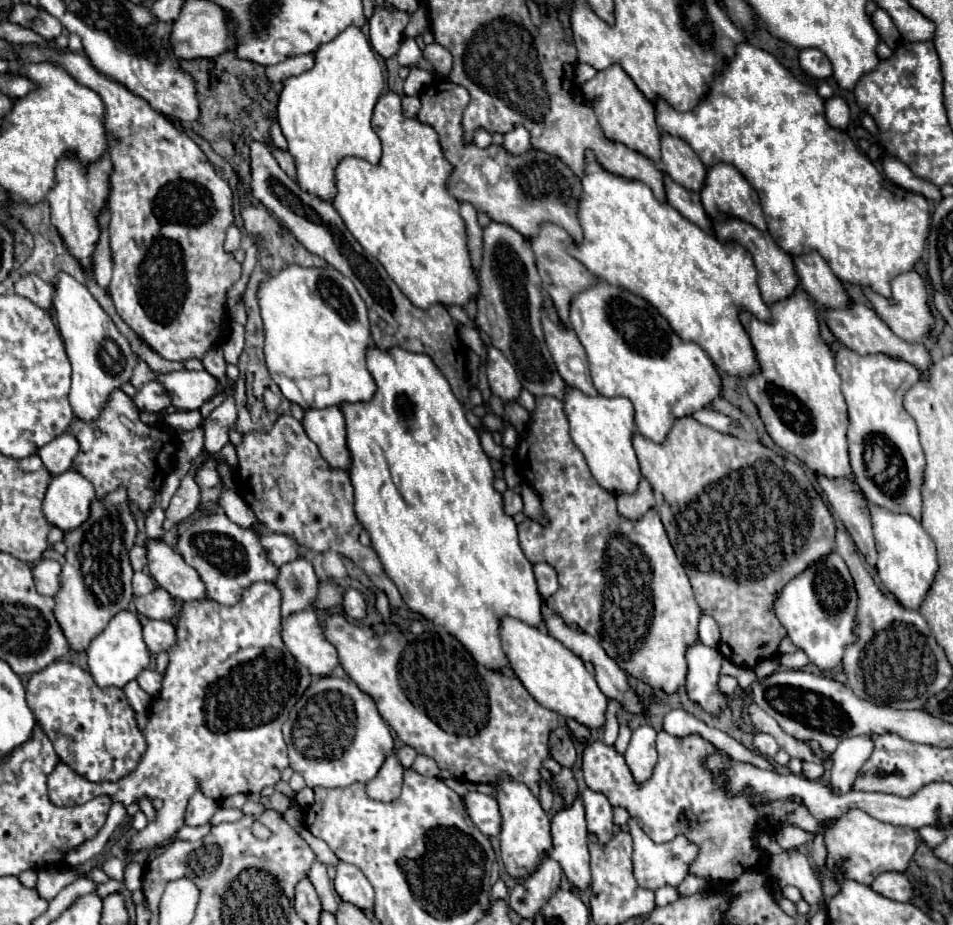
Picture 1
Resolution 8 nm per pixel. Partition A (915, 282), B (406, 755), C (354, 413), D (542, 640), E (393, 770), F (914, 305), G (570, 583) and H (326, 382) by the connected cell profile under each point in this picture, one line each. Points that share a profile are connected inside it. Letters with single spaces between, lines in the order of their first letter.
A F
B
C
D
E
G
H

